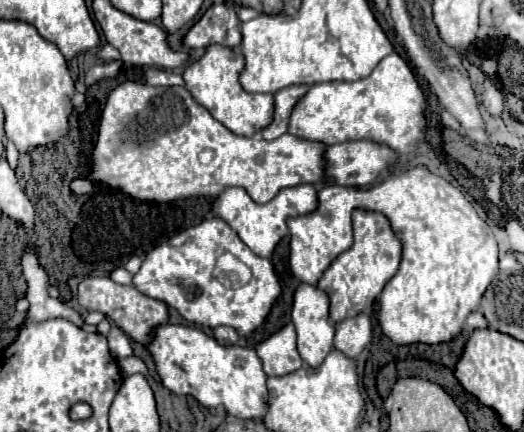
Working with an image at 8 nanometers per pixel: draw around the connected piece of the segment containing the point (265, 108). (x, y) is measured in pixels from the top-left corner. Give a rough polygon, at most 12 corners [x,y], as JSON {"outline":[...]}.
{"outline":[[212,44],[186,66],[186,90],[238,136],[274,112],[272,94],[250,94],[238,50]]}

